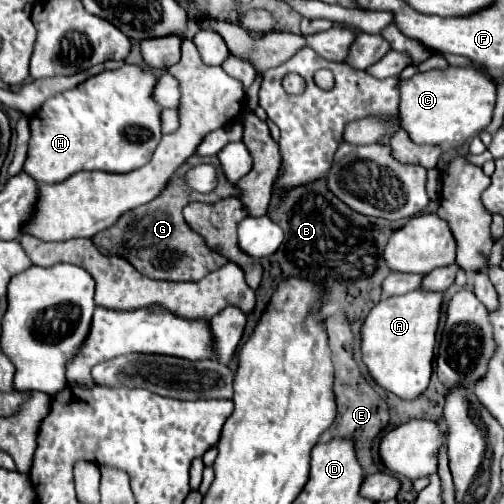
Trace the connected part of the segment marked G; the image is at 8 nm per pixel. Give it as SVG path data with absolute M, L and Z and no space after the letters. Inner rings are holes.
M191 156L175 172L175 176L171 178L169 186L163 190L163 194L159 194L149 204L143 204L143 206L139 206L139 208L135 208L131 212L125 212L109 230L97 234L93 238L93 242L95 242L95 246L103 254L127 258L145 276L159 278L159 280L201 280L209 272L213 272L215 268L225 266L227 260L219 252L213 252L205 244L205 240L201 238L201 234L197 234L195 230L189 228L189 224L183 218L183 208L187 204L191 204L191 202L215 204L217 200L223 200L223 198L229 198L229 196L239 196L239 194L241 194L239 188L225 178L217 156ZM197 164L211 164L217 170L219 184L217 184L217 188L211 194L195 192L185 182L187 170L193 168L193 166L197 166ZM129 242L131 242L131 252L129 252Z

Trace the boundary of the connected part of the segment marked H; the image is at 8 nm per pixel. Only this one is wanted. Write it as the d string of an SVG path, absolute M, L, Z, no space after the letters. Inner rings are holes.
M125 64L117 72L91 76L73 90L49 98L29 120L31 140L23 172L39 184L63 182L81 170L131 172L151 160L161 140L161 106L153 100L157 76L149 68Z

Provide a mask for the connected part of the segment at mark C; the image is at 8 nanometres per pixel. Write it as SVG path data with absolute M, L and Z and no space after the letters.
M447 66L443 70L417 72L411 80L401 80L401 102L399 114L411 140L417 144L449 144L453 148L463 146L469 138L483 132L493 118L497 98L497 84L485 66Z

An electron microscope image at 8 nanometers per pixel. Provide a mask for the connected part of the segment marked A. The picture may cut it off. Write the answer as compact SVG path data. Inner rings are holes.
M415 290L403 296L381 300L365 318L365 324L361 328L363 362L367 364L377 384L399 398L413 400L429 386L441 304L443 294Z

